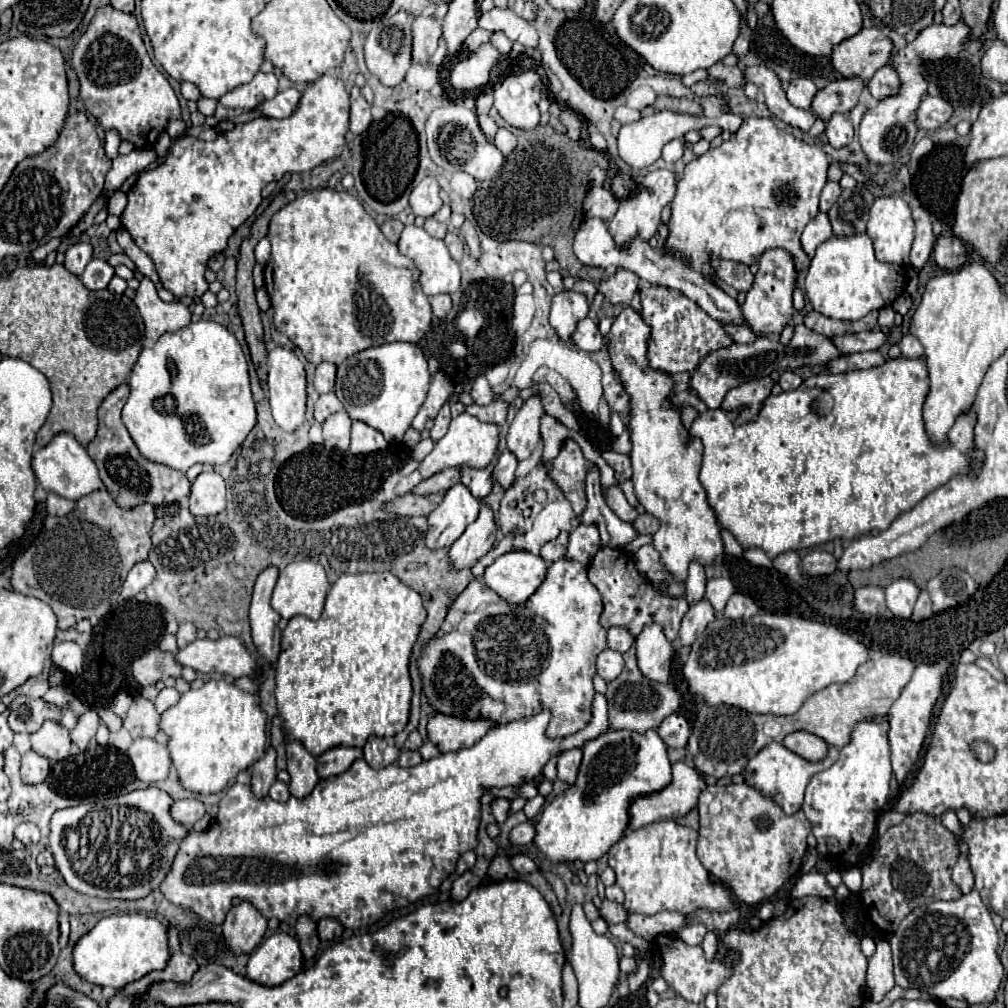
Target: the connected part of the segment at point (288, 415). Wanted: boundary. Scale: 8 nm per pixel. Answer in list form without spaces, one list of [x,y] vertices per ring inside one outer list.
[[[274,348],[272,352],[268,352],[268,396],[270,396],[272,416],[282,430],[292,432],[304,424],[304,408],[306,408],[307,402],[306,389],[307,379],[304,364],[298,360],[298,356],[292,350]]]

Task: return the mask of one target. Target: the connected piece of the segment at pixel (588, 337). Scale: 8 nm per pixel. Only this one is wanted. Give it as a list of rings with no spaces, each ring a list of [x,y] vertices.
[[[582,318],[578,322],[578,326],[572,334],[572,340],[580,350],[586,350],[586,352],[596,352],[602,348],[602,334],[590,318]]]

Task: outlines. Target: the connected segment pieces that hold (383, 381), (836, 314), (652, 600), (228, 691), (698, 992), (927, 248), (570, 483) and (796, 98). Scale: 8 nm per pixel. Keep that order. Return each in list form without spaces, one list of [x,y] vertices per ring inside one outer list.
[[[392,342],[392,344],[382,344],[376,348],[362,350],[350,356],[344,364],[340,364],[338,374],[336,374],[336,396],[344,404],[348,416],[352,420],[360,420],[372,426],[388,442],[400,442],[404,438],[404,432],[410,428],[416,412],[426,400],[428,386],[430,386],[430,372],[428,372],[426,358],[418,346],[408,344],[408,342]]]
[[[852,234],[822,242],[806,274],[806,298],[812,308],[836,320],[860,320],[872,310],[890,306],[906,288],[906,270],[898,264],[880,262],[874,256],[868,234]]]
[[[600,548],[598,554],[594,556],[592,564],[588,566],[588,580],[602,594],[602,602],[604,602],[604,610],[600,616],[602,628],[626,626],[626,628],[630,628],[630,632],[634,636],[638,636],[638,632],[646,624],[658,622],[664,626],[668,640],[672,640],[672,642],[676,640],[676,636],[680,632],[680,622],[682,622],[684,614],[688,612],[688,602],[684,598],[676,600],[676,598],[662,596],[650,582],[646,582],[644,576],[638,574],[638,570],[634,568],[634,560],[628,554],[624,554],[622,550],[616,550],[616,548]]]
[[[212,678],[202,688],[184,692],[180,696],[180,702],[162,714],[160,730],[164,730],[170,736],[168,750],[172,756],[172,764],[182,780],[182,786],[198,794],[222,792],[228,782],[232,782],[240,772],[248,770],[258,758],[264,756],[264,748],[268,740],[266,712],[262,710],[258,696],[240,690],[232,680],[226,678],[218,678],[218,680]]]
[[[658,936],[658,944],[660,944],[662,960],[664,960],[662,978],[670,984],[672,990],[676,990],[682,998],[690,1002],[702,1002],[704,996],[708,992],[716,992],[718,984],[722,984],[722,980],[726,980],[726,976],[730,976],[732,972],[720,956],[716,956],[714,962],[706,962],[700,946],[688,946],[682,940],[670,938],[670,936]]]
[[[914,206],[912,216],[916,222],[916,236],[914,236],[914,244],[912,244],[910,262],[914,268],[922,268],[932,254],[936,236],[932,234],[932,222],[930,222],[928,210],[924,210],[922,206]]]
[[[564,440],[564,444],[560,446],[560,454],[554,460],[544,462],[544,466],[548,468],[550,478],[572,502],[576,516],[582,516],[586,510],[584,482],[594,464],[584,458],[580,446],[574,440]]]
[[[796,78],[790,82],[790,88],[786,90],[788,94],[788,100],[796,106],[796,108],[802,108],[802,110],[810,110],[812,108],[812,100],[816,96],[818,88],[812,80],[808,78]]]

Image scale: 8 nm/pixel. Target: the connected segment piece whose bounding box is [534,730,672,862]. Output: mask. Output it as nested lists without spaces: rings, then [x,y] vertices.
[[[610,730],[590,742],[582,748],[582,764],[576,782],[562,794],[550,800],[548,806],[544,806],[540,822],[536,824],[536,846],[542,854],[546,854],[552,862],[590,862],[602,858],[610,848],[620,842],[626,836],[628,824],[630,824],[630,806],[632,800],[638,796],[650,796],[654,792],[662,792],[672,782],[672,764],[668,758],[668,746],[658,736],[656,730],[648,730],[642,736],[634,730]]]

